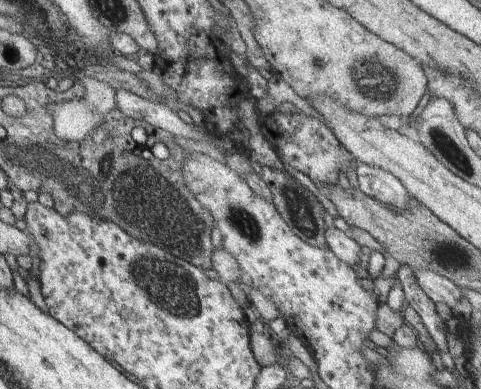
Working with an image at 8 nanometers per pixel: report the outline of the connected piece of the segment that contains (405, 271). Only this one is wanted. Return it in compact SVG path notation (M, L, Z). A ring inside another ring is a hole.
M402 263L397 271L397 276L404 286L405 301L420 315L426 329L428 329L432 339L436 342L439 355L443 358L444 365L450 371L457 371L454 366L454 360L450 356L446 343L446 335L442 331L441 319L436 310L435 303L424 293L415 278L414 270L406 263Z

